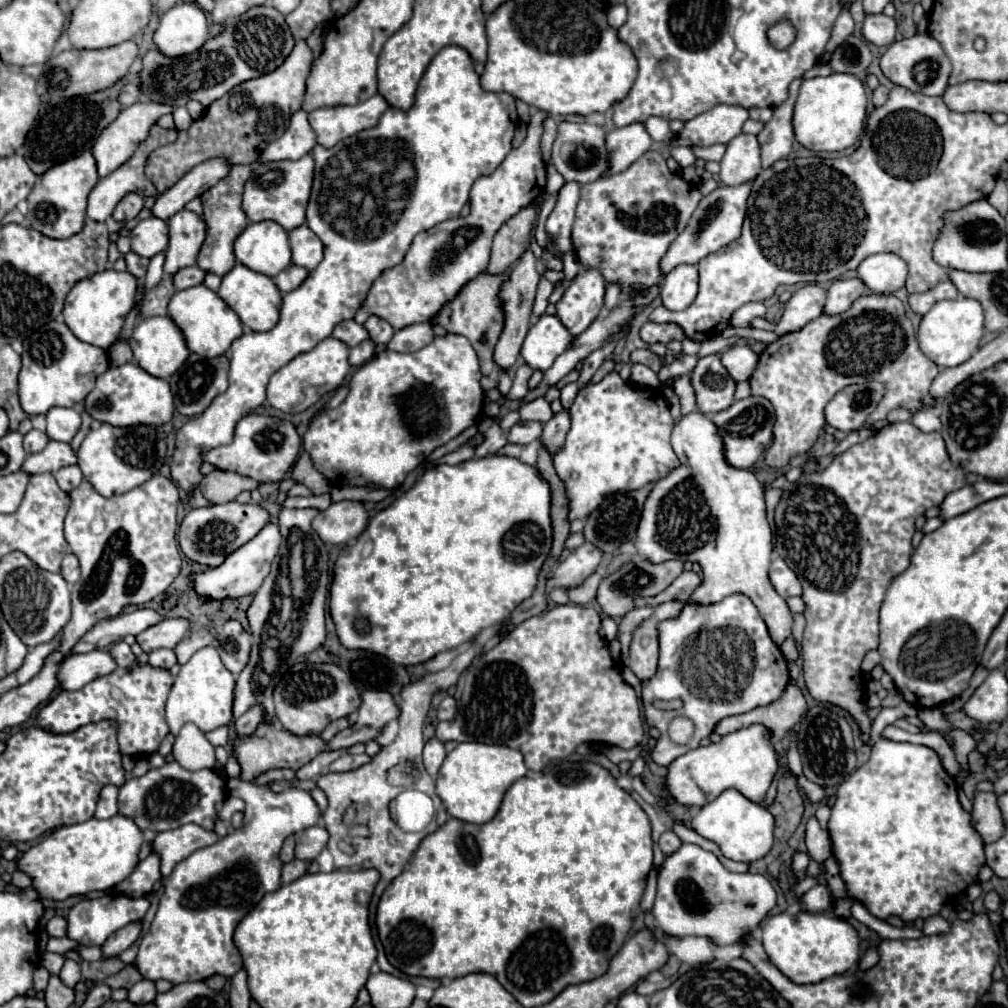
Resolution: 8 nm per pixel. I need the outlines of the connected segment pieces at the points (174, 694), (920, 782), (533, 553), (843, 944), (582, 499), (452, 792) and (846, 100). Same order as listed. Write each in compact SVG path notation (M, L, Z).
M204 647L196 651L172 685L166 701L166 721L172 735L178 735L184 723L194 723L202 733L214 731L232 721L232 701L234 701L234 675L224 667L216 647Z
M880 737L870 753L870 759L856 769L836 791L836 803L832 805L832 817L828 823L828 833L832 839L832 851L834 857L840 863L840 875L846 883L846 891L850 897L858 899L872 915L878 919L888 919L890 915L898 915L902 921L916 921L916 919L926 919L930 915L936 915L938 909L946 903L946 899L960 895L968 885L978 881L978 871L984 865L984 843L980 843L980 837L976 831L972 831L970 823L970 813L966 813L960 803L958 803L958 793L956 793L956 783L954 779L944 771L938 755L924 745L912 745L912 743L896 743L890 739Z
M490 455L490 457L474 457L458 465L436 465L424 471L424 475L410 487L406 493L396 497L390 507L378 511L368 521L368 529L356 539L354 545L346 545L336 563L334 563L334 579L330 585L330 615L336 625L336 633L340 643L346 649L364 649L388 657L398 665L420 665L432 659L436 653L454 649L462 643L472 641L482 629L500 623L506 619L524 599L528 599L538 583L538 571L548 559L552 549L552 521L550 521L550 485L540 475L538 469L506 455Z
M800 911L798 915L778 913L766 919L762 943L770 961L794 983L818 983L833 975L843 974L860 959L858 931L840 917Z
M612 371L600 383L582 387L570 411L572 427L564 447L554 455L554 467L570 499L570 521L588 517L606 495L640 489L680 465L670 445L674 419L662 389L630 385Z
M479 741L458 743L458 747L446 755L438 777L436 793L446 805L448 815L462 819L466 823L486 823L490 821L502 803L506 789L526 775L526 765L520 751L506 745L486 745Z
M832 73L828 77L814 77L814 79L802 81L792 123L794 123L794 133L798 143L804 145L806 149L834 153L834 151L844 151L852 147L864 131L864 119L866 119L866 91L864 91L864 83L858 77L848 73Z

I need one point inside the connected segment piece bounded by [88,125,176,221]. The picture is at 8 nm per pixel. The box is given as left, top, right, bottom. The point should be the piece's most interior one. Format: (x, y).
(130, 178)

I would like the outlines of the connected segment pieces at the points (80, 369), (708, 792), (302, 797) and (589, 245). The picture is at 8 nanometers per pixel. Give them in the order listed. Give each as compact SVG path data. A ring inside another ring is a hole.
M52 321L44 331L26 341L20 371L20 405L28 415L46 413L52 407L74 407L94 389L96 377L110 367L104 349L80 341L64 323Z
M750 725L730 735L724 735L718 743L688 751L670 765L668 789L682 805L706 805L714 801L726 789L738 789L744 797L760 803L780 771L776 745L770 741L770 731L762 725Z
M228 779L226 787L230 789L230 795L244 799L244 821L242 825L220 837L214 845L202 847L188 855L184 861L180 861L174 871L162 879L162 895L158 901L156 917L152 921L150 931L142 937L138 955L134 959L134 965L142 973L142 977L158 981L166 979L174 985L196 981L196 979L208 979L214 973L232 977L242 967L242 957L238 947L234 945L234 929L240 923L240 919L250 913L266 893L276 891L280 887L280 871L282 863L278 859L278 851L286 837L296 835L320 821L320 809L316 801L312 799L310 791L298 789L298 787L286 787L280 793L274 793L270 785L252 785L252 783L240 783L240 779Z
M646 151L626 171L584 185L580 189L580 203L572 229L574 249L582 267L600 267L606 283L620 283L622 293L628 293L632 283L644 283L644 287L662 285L664 273L660 271L660 259L666 255L670 243L684 231L702 197L696 185L686 183L666 167L666 159L658 151Z

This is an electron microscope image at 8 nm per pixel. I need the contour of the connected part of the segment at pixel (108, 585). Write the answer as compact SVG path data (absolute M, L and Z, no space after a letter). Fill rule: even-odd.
M156 475L148 479L148 483L114 497L102 497L88 481L82 481L80 487L70 493L70 499L72 503L66 515L64 533L72 553L80 559L82 575L72 585L72 619L62 631L64 651L68 651L76 639L90 631L92 623L104 617L116 617L126 605L144 605L164 593L180 573L180 551L176 543L176 511L180 493L172 479Z

